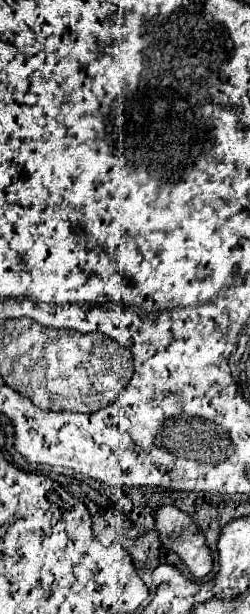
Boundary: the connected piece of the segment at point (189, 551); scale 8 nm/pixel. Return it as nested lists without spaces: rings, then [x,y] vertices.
[[[160,506],[152,516],[162,546],[176,552],[192,576],[204,578],[212,570],[212,556],[194,520],[176,506]]]

